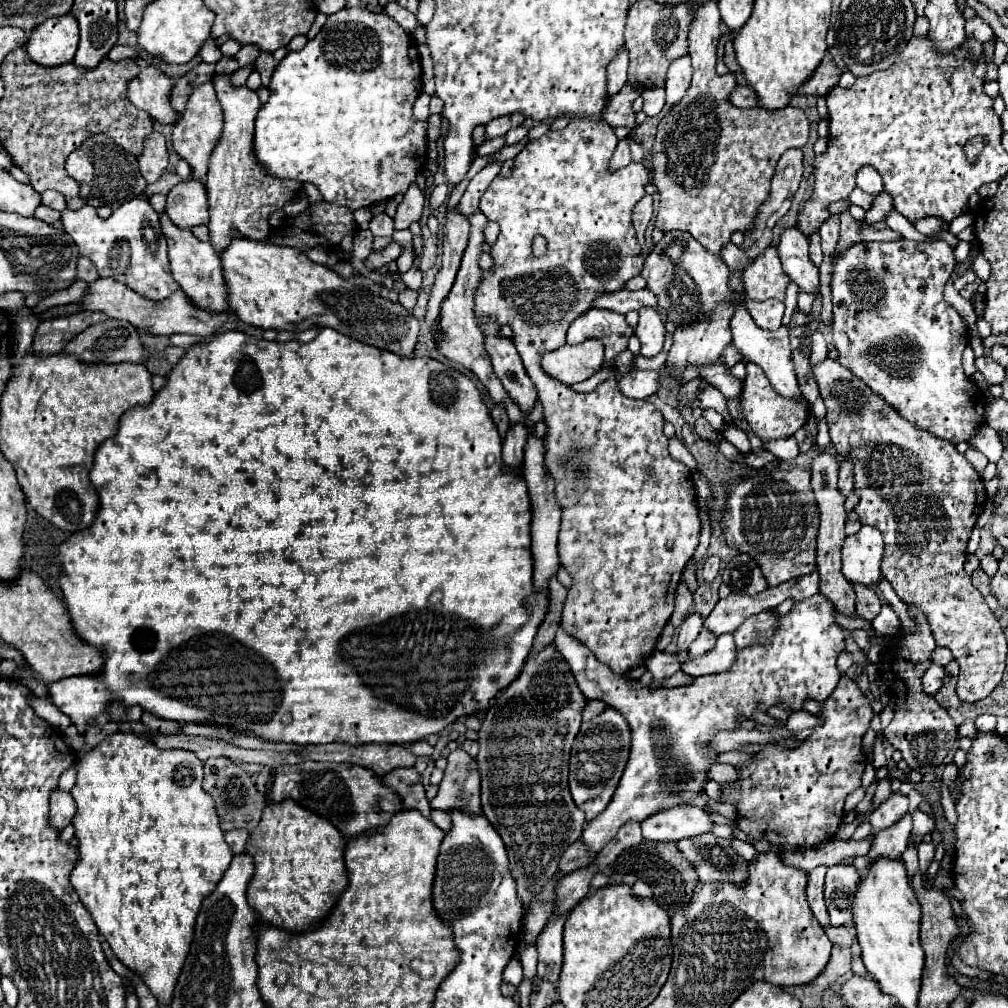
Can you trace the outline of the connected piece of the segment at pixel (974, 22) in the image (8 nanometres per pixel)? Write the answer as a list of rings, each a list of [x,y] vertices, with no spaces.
[[[974,17],[974,19],[970,19],[970,21],[966,23],[966,35],[978,39],[980,43],[986,43],[986,41],[992,39],[994,31],[992,31],[990,25],[984,23],[980,17]]]

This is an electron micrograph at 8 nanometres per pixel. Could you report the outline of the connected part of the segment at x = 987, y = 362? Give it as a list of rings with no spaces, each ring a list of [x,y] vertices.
[[[982,355],[976,359],[976,367],[984,373],[984,377],[988,379],[988,383],[1000,383],[1004,379],[1004,367],[998,365],[996,361],[992,361],[988,355]]]

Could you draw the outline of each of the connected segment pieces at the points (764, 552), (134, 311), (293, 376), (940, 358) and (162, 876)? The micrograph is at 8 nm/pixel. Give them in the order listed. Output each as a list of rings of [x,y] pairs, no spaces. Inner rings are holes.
[[[804,469],[754,473],[748,479],[734,483],[728,495],[728,507],[724,511],[724,535],[726,543],[734,549],[748,549],[748,555],[760,565],[768,587],[780,585],[788,579],[808,575],[816,567],[816,531],[820,525],[818,505],[810,487],[810,473]]]
[[[96,279],[94,283],[88,283],[88,289],[84,293],[82,299],[76,301],[76,305],[80,305],[82,309],[90,309],[90,311],[102,311],[108,317],[114,319],[124,319],[130,321],[134,327],[148,331],[150,335],[172,335],[172,333],[188,333],[194,337],[212,337],[226,321],[228,321],[228,313],[212,313],[206,309],[198,309],[186,295],[184,291],[176,291],[172,293],[168,299],[154,303],[150,299],[140,297],[138,293],[134,293],[130,287],[118,283],[116,279]]]
[[[320,329],[320,333],[308,341],[266,341],[258,339],[254,335],[248,335],[244,331],[226,331],[214,335],[210,341],[196,343],[186,349],[184,357],[176,363],[174,371],[166,375],[166,385],[154,395],[152,403],[136,405],[128,409],[118,423],[118,431],[114,437],[106,439],[98,449],[94,457],[94,467],[89,473],[91,483],[96,487],[100,495],[100,507],[96,511],[96,517],[90,527],[72,533],[66,539],[68,551],[62,561],[60,571],[60,589],[62,597],[66,601],[66,609],[70,613],[72,629],[74,633],[88,645],[106,651],[104,665],[100,673],[94,675],[78,675],[70,679],[60,679],[52,685],[48,685],[48,693],[52,703],[66,713],[80,729],[80,734],[85,734],[86,721],[94,719],[96,715],[104,713],[112,703],[122,703],[124,707],[140,705],[142,709],[150,711],[152,715],[158,715],[162,719],[174,719],[180,723],[220,723],[220,725],[232,725],[238,729],[250,729],[256,735],[268,739],[268,741],[286,741],[286,743],[350,743],[350,745],[362,745],[362,743],[414,743],[428,735],[440,733],[446,725],[450,725],[454,719],[476,713],[478,709],[488,709],[490,699],[496,697],[500,689],[512,683],[512,679],[518,677],[538,625],[544,621],[544,615],[548,611],[548,597],[542,593],[532,593],[532,557],[530,557],[530,499],[526,493],[526,483],[520,473],[510,473],[502,463],[502,439],[496,431],[496,425],[490,419],[490,413],[480,397],[480,391],[476,389],[474,381],[462,375],[460,371],[442,365],[436,359],[430,357],[400,357],[384,349],[376,349],[372,345],[354,341],[346,335],[340,335],[334,329]],[[432,593],[440,593],[438,603],[428,603]]]
[[[900,239],[900,241],[886,241],[886,243],[854,243],[842,251],[836,251],[832,255],[832,279],[830,279],[830,287],[832,287],[832,301],[834,301],[834,345],[840,351],[838,361],[848,367],[856,377],[860,377],[872,391],[876,391],[878,395],[882,395],[894,409],[900,411],[900,415],[912,423],[916,423],[918,427],[934,433],[940,439],[948,439],[950,443],[958,443],[958,441],[968,441],[978,427],[984,421],[984,393],[980,393],[980,389],[974,385],[974,381],[970,377],[964,375],[962,371],[962,351],[968,345],[968,327],[964,325],[964,319],[958,315],[958,311],[948,305],[942,299],[942,291],[946,281],[950,279],[950,273],[956,265],[952,247],[946,245],[944,241],[934,241],[934,243],[918,243],[918,241],[908,241],[908,239]]]
[[[146,741],[142,747],[128,751],[126,755],[100,755],[100,753],[84,753],[78,761],[76,761],[76,785],[72,787],[72,797],[78,805],[76,815],[72,819],[72,825],[76,829],[76,847],[78,847],[78,863],[74,865],[74,871],[70,873],[70,883],[74,887],[74,891],[78,893],[80,901],[84,903],[84,907],[88,909],[88,913],[92,915],[98,931],[104,935],[104,939],[108,941],[108,945],[112,947],[114,955],[130,969],[136,971],[144,983],[148,985],[148,989],[154,993],[154,997],[158,1001],[170,1003],[172,999],[172,991],[176,985],[176,979],[180,975],[180,969],[184,965],[184,959],[188,955],[188,947],[192,943],[192,933],[194,933],[194,921],[196,915],[200,911],[200,903],[202,899],[214,891],[218,879],[222,879],[224,871],[228,869],[230,861],[232,861],[232,851],[224,841],[224,833],[218,825],[218,815],[214,809],[214,801],[210,799],[210,795],[206,795],[206,791],[202,791],[202,761],[186,749],[158,749],[154,743]]]

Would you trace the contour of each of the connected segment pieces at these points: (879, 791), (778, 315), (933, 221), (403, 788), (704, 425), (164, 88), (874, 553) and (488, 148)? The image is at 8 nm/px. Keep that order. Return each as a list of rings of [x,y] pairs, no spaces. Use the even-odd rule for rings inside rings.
[[[890,777],[880,779],[878,787],[876,787],[876,793],[872,797],[872,809],[876,809],[882,803],[882,799],[886,799],[890,793],[892,793],[892,789],[890,789]]]
[[[768,299],[768,301],[748,301],[748,311],[752,319],[756,321],[758,327],[762,329],[778,329],[782,325],[782,315],[784,315],[784,303],[778,299]]]
[[[926,217],[926,219],[920,219],[914,223],[914,227],[924,233],[924,235],[930,235],[932,231],[942,231],[942,227],[948,227],[948,223],[940,217]]]
[[[414,767],[390,771],[382,777],[378,777],[378,781],[388,785],[390,789],[394,789],[394,793],[400,795],[406,809],[418,809],[418,811],[422,811],[422,815],[430,817],[430,803],[426,801],[420,773]]]
[[[704,417],[696,419],[696,427],[694,427],[694,431],[696,431],[696,435],[700,435],[700,437],[706,439],[706,441],[714,441],[714,439],[720,435],[720,431],[714,431],[714,429],[710,427],[710,423],[708,423]]]
[[[146,67],[140,71],[138,79],[130,79],[128,97],[134,107],[150,113],[160,123],[174,123],[176,111],[170,107],[172,79],[156,67]]]
[[[862,525],[862,529],[856,535],[848,535],[844,539],[844,545],[842,545],[842,573],[844,573],[844,577],[848,581],[876,585],[878,579],[882,577],[882,571],[880,571],[882,551],[884,551],[884,541],[882,541],[880,531],[876,527]]]
[[[496,137],[496,139],[490,139],[490,141],[484,141],[482,147],[476,147],[476,155],[484,157],[484,155],[490,155],[490,153],[496,153],[504,147],[504,137]]]

